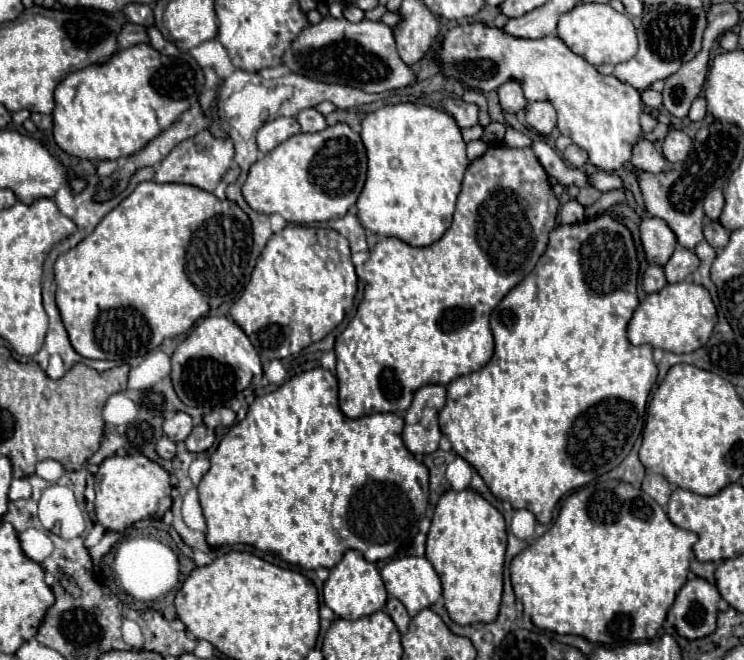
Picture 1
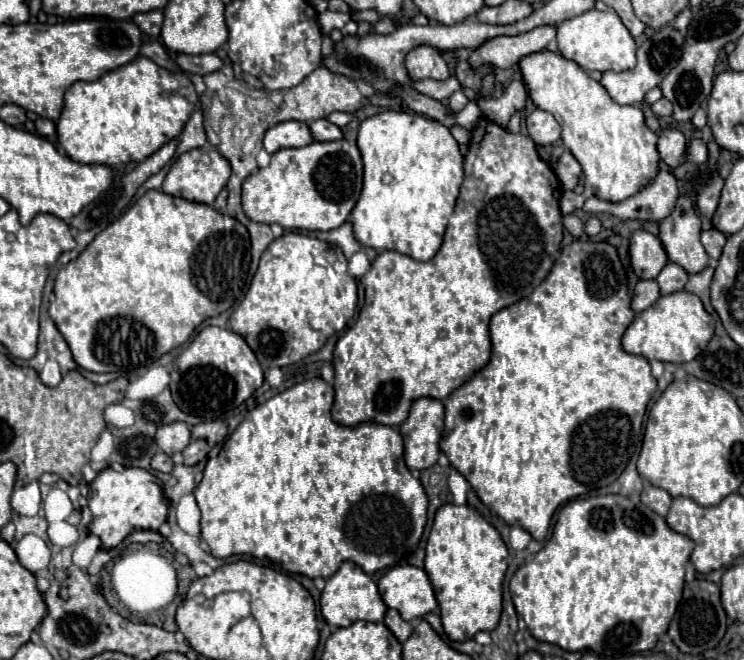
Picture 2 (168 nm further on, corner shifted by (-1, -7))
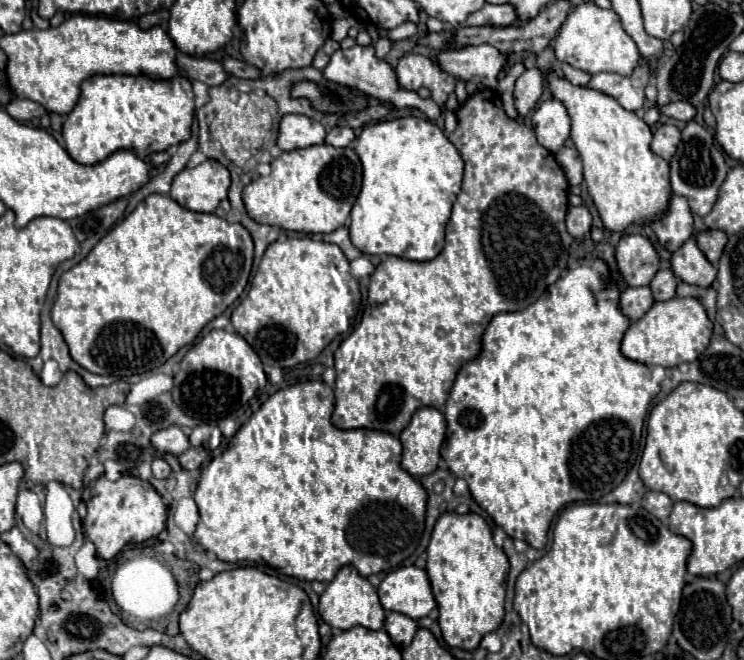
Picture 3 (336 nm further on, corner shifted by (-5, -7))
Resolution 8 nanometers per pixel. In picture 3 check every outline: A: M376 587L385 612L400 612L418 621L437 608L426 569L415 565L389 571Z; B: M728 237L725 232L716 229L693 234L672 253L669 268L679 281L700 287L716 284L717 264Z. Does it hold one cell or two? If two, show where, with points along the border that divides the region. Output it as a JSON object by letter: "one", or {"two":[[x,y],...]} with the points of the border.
{"A":"one","B":{"two":[[696,235],[695,240],[699,249],[716,267]]}}

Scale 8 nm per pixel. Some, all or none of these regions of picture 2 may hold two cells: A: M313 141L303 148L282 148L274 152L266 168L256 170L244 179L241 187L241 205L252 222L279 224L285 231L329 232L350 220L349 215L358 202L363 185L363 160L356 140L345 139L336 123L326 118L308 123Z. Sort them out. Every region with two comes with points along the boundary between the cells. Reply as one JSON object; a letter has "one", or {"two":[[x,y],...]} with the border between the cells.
{"A":{"two":[[342,137],[335,140],[313,141]]}}

